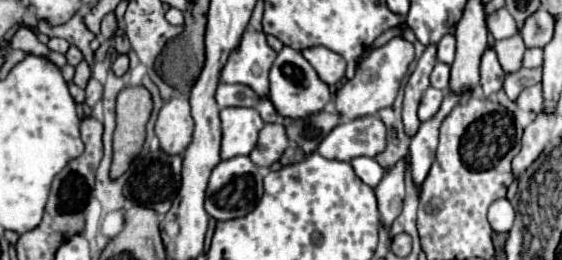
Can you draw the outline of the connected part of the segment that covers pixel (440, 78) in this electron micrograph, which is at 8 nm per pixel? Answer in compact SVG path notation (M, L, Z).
M436 62L432 76L430 76L430 82L432 82L434 88L446 90L450 86L450 66L444 64L444 62Z

